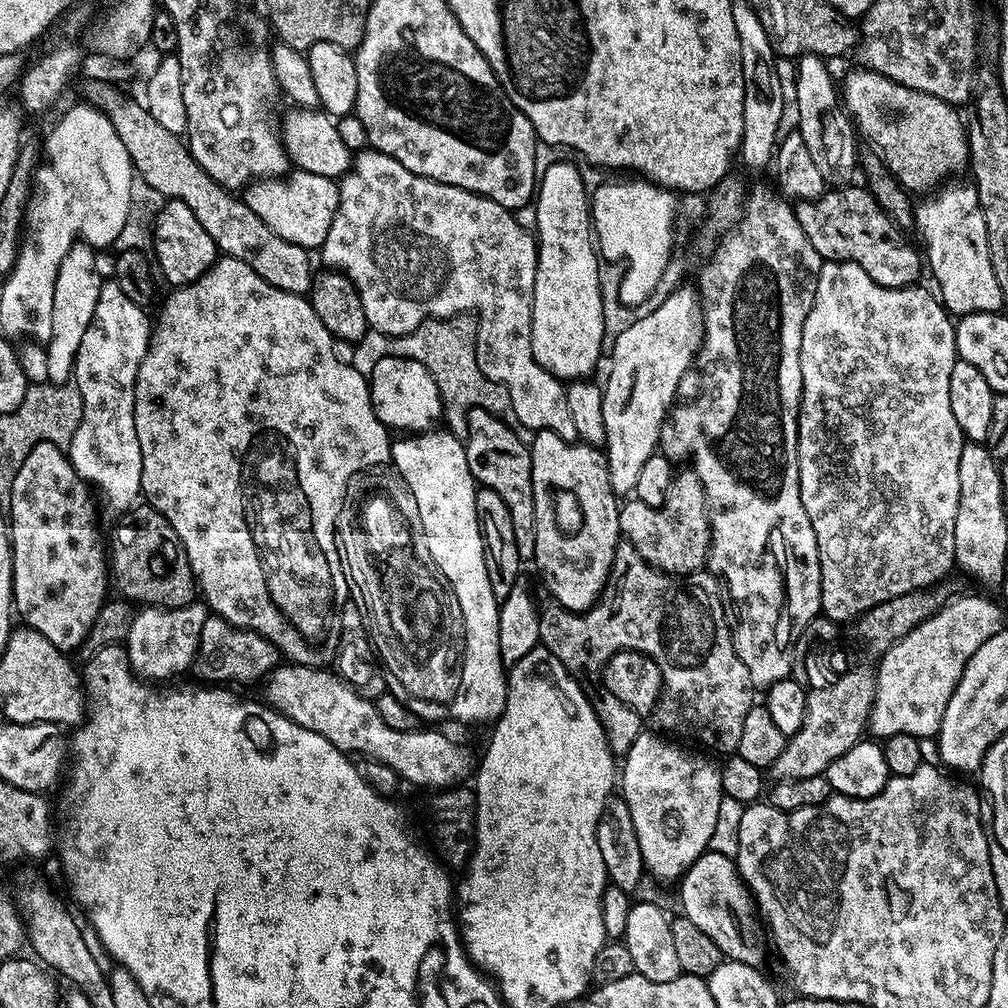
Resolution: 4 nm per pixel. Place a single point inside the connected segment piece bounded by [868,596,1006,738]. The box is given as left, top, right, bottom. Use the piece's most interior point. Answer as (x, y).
(917, 675)

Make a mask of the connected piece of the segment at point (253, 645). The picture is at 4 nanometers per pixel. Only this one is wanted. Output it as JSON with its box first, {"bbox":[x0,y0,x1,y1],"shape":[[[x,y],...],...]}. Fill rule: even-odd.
{"bbox":[194,615,277,686],"shape":[[[208,615],[202,626],[194,661],[194,672],[201,676],[201,681],[211,682],[216,686],[252,684],[255,680],[263,681],[277,664],[277,650],[266,637],[249,632],[247,628],[235,628],[218,615]]]}

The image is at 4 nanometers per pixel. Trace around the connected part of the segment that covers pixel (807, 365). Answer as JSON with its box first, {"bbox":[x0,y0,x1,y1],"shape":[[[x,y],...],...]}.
{"bbox":[796,260,962,622],"shape":[[[825,260],[821,263],[820,273],[816,276],[816,293],[810,314],[806,314],[806,326],[802,326],[802,350],[800,361],[802,362],[802,398],[800,399],[800,419],[796,421],[796,453],[798,454],[798,474],[800,475],[800,497],[802,506],[806,510],[806,518],[810,518],[810,526],[814,528],[814,538],[818,546],[818,558],[820,559],[820,611],[823,615],[835,622],[855,621],[857,616],[866,610],[878,606],[895,596],[901,596],[907,592],[919,592],[927,589],[928,584],[940,580],[948,571],[954,568],[954,518],[956,517],[956,495],[958,494],[958,474],[956,473],[956,457],[958,445],[962,440],[962,433],[958,422],[954,422],[954,412],[950,410],[950,396],[948,394],[948,371],[952,369],[952,363],[957,360],[956,349],[953,347],[954,324],[943,304],[931,291],[920,288],[921,286],[909,286],[907,288],[883,288],[878,286],[868,277],[866,272],[854,262],[842,262],[841,260]]]}

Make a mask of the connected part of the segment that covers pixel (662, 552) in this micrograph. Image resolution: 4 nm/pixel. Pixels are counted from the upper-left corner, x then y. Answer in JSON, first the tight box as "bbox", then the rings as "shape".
{"bbox":[620,470,712,576],"shape":[[[695,470],[677,471],[661,508],[628,498],[620,504],[620,534],[633,544],[648,563],[670,576],[690,576],[710,560],[712,521],[708,519],[708,499]]]}

